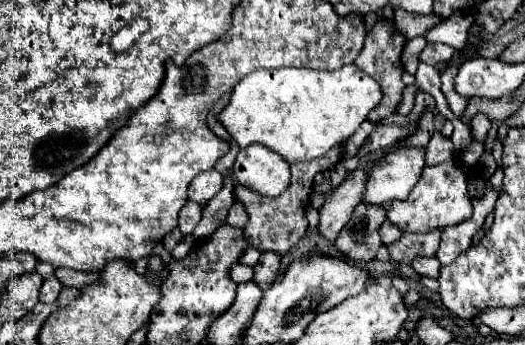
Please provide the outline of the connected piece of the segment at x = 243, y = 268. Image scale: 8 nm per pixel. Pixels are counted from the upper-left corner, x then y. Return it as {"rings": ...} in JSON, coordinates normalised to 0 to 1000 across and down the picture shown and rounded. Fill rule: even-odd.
{"rings":[[[450,762],[450,768],[438,780],[438,803],[442,803],[450,820],[476,814],[476,809],[480,809],[480,791],[484,791],[484,780],[480,780],[476,768],[465,768],[465,762]]]}

